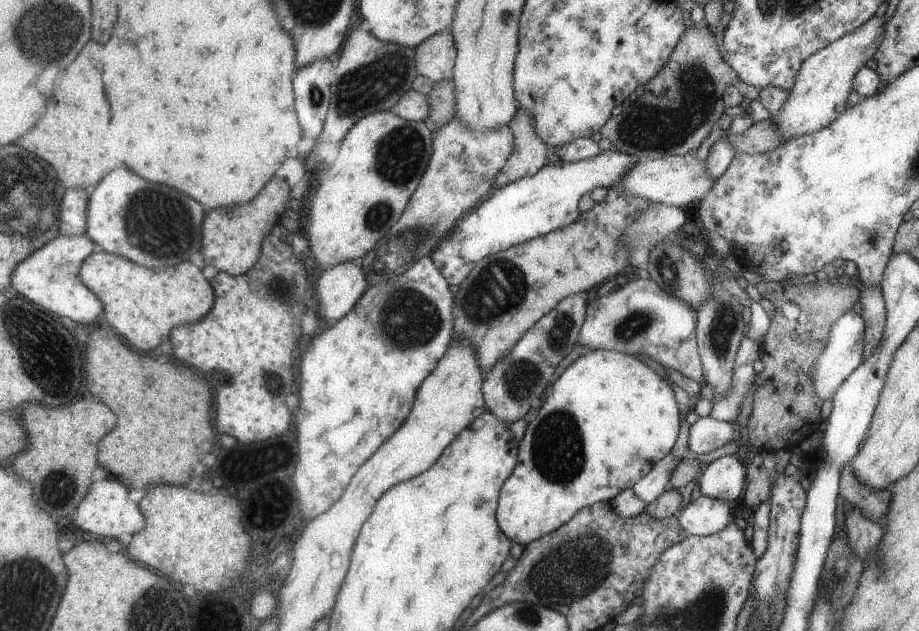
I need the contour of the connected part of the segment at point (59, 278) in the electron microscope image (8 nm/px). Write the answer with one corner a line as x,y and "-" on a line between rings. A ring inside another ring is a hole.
87,234
59,235
19,264
12,276
12,286
19,294
53,315
69,316
75,322
91,324
104,314
105,305
100,296
84,283
80,272
85,260
98,249
100,248

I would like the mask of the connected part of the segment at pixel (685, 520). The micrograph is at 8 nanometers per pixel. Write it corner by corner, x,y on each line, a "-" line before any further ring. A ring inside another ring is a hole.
701,494
678,513
680,523
691,535
706,537
734,520
734,505

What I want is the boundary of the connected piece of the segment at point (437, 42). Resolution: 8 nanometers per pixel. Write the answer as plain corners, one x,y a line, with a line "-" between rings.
451,26
435,33
416,48
416,65
420,75
435,83
453,79
458,46

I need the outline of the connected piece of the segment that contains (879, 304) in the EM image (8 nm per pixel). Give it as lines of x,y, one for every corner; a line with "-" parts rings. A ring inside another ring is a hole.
879,285
865,287
865,290
860,292
859,302
863,311
860,315
864,317
866,326
862,356
865,360
882,339
886,310
884,309
881,287

